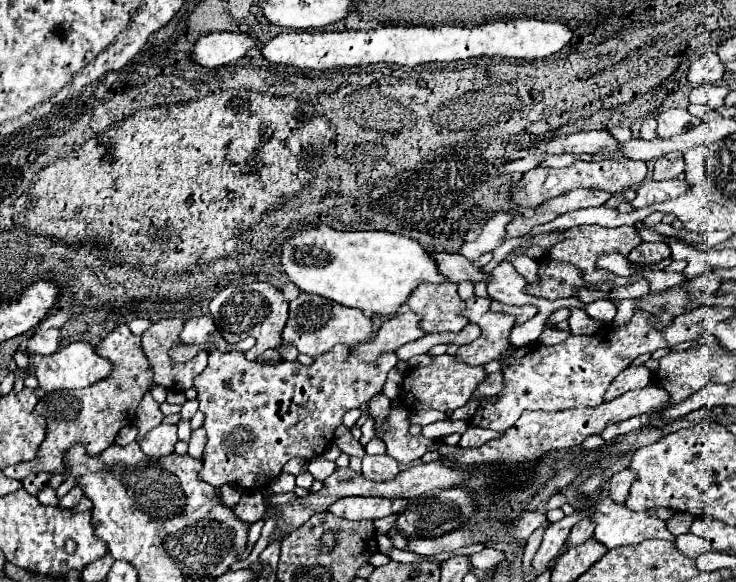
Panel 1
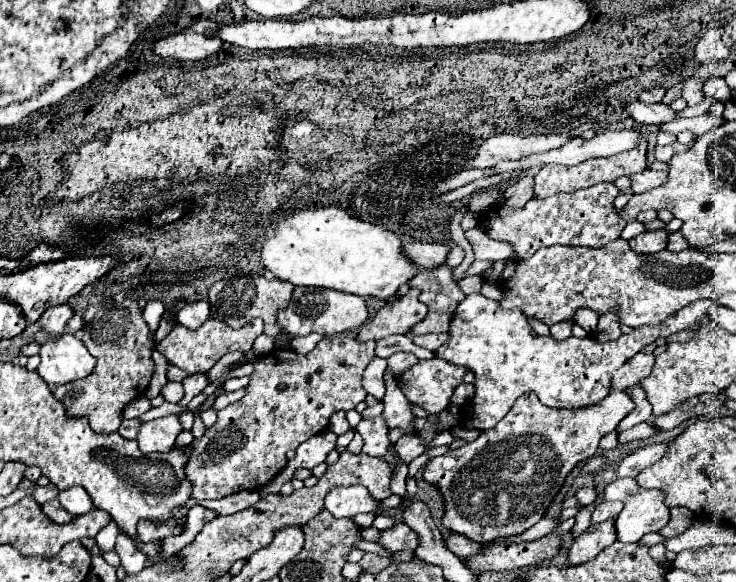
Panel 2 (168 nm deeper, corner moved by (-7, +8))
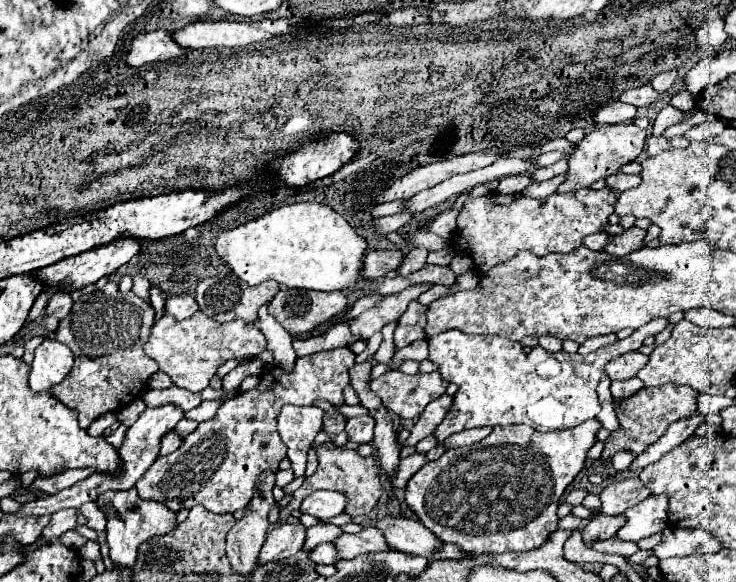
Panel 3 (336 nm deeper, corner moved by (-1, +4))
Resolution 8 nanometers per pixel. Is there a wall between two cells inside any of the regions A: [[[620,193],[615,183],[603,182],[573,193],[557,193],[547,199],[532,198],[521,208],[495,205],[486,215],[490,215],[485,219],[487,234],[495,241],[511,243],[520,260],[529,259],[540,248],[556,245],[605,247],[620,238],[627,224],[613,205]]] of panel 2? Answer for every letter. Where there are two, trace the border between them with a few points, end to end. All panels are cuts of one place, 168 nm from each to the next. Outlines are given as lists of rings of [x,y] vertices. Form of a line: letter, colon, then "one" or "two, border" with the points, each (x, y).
A: one

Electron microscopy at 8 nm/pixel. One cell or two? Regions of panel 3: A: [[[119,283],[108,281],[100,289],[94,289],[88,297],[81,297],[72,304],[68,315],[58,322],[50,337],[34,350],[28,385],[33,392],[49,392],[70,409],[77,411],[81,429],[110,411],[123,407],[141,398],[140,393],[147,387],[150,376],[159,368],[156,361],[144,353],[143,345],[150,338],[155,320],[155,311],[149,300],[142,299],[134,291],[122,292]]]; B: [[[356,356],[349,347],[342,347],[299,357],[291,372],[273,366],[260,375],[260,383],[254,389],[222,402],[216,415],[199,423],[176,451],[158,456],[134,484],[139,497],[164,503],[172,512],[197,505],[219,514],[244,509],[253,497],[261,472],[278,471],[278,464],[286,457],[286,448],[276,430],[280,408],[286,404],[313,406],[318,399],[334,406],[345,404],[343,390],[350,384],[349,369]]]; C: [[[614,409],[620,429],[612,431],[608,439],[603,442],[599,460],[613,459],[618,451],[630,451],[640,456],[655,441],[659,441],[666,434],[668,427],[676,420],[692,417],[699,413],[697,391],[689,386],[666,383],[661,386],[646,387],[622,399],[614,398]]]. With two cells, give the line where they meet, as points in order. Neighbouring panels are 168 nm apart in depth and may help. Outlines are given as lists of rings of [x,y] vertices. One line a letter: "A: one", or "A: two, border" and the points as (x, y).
A: two, border (51, 335), (68, 347), (71, 351), (73, 362), (67, 375), (48, 391)
B: one
C: one

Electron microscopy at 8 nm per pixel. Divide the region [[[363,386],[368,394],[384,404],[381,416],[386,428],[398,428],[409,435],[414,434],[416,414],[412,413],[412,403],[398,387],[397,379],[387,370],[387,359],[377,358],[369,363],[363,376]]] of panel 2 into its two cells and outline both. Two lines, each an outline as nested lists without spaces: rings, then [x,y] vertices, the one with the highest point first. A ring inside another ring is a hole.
[[[377,358],[369,363],[369,367],[365,370],[363,376],[363,386],[368,394],[381,400],[386,394],[386,385],[384,375],[387,371],[387,359]]]
[[[389,370],[385,372],[384,382],[386,385],[386,394],[381,398],[384,408],[381,413],[386,428],[405,430],[409,435],[414,434],[414,419],[416,414],[412,413],[412,403],[402,393],[402,389],[397,385],[397,379],[390,374]]]

